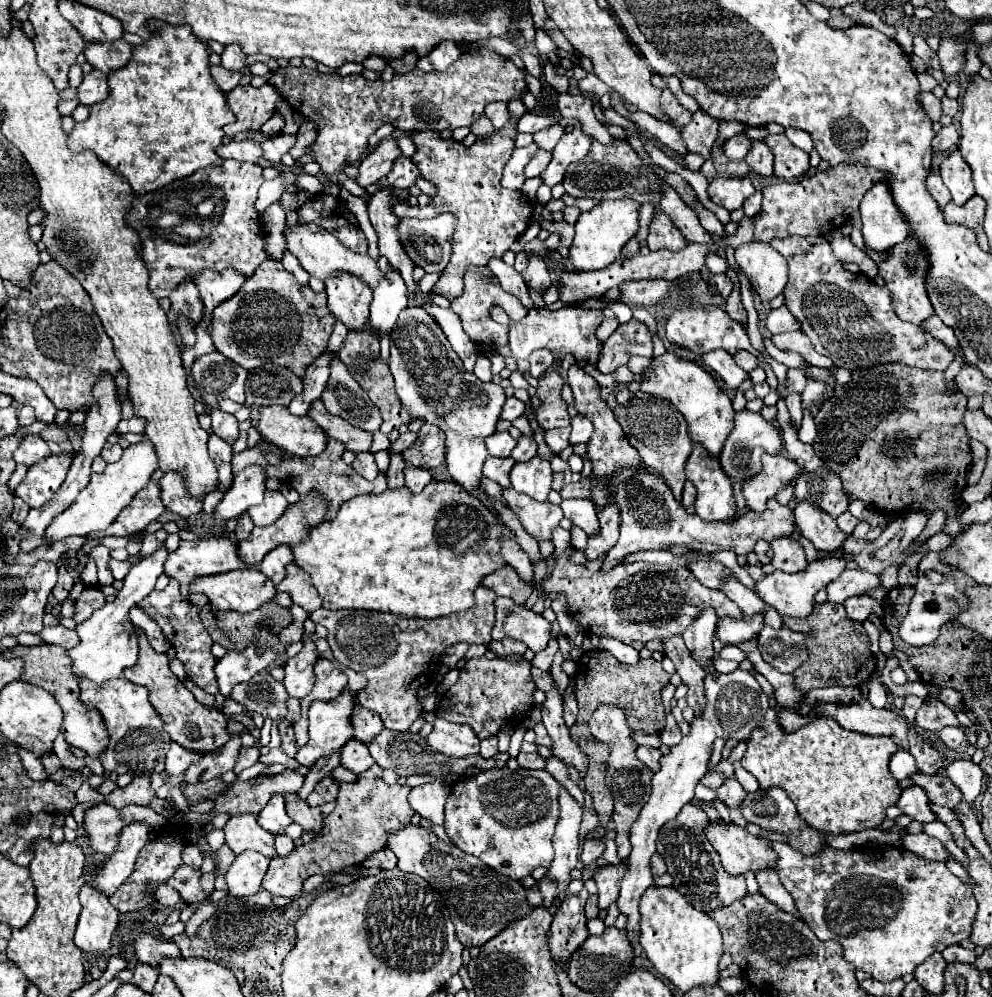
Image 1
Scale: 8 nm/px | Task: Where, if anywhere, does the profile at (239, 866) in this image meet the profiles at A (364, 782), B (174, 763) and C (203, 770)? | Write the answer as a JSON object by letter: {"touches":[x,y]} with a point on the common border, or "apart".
{"A":{"touches":[265,872]},"B":"apart","C":"apart"}

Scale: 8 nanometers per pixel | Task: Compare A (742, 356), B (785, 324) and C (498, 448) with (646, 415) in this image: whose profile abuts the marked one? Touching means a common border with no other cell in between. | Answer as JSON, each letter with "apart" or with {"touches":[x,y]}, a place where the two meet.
{"A":"apart","B":"apart","C":"apart"}

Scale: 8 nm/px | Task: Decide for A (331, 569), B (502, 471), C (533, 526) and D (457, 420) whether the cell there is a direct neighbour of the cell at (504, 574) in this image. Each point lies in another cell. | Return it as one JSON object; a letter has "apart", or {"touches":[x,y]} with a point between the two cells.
{"A":{"touches":[490,573]},"B":"apart","C":"apart","D":{"touches":[518,575]}}

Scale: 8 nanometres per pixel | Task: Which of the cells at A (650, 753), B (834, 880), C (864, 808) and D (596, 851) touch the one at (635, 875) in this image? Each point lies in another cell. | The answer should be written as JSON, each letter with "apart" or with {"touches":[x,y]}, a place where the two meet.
{"A":{"touches":[659,765]},"B":"apart","C":{"touches":[758,723]},"D":"apart"}

